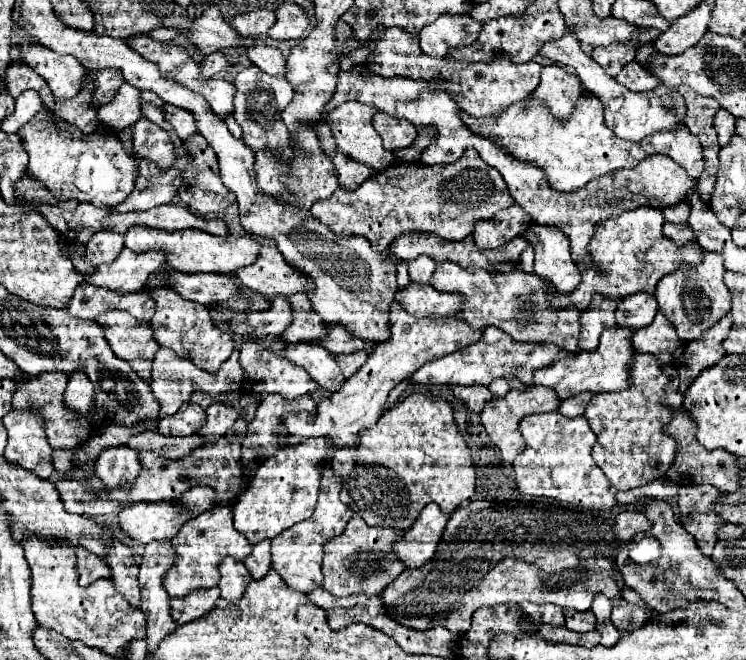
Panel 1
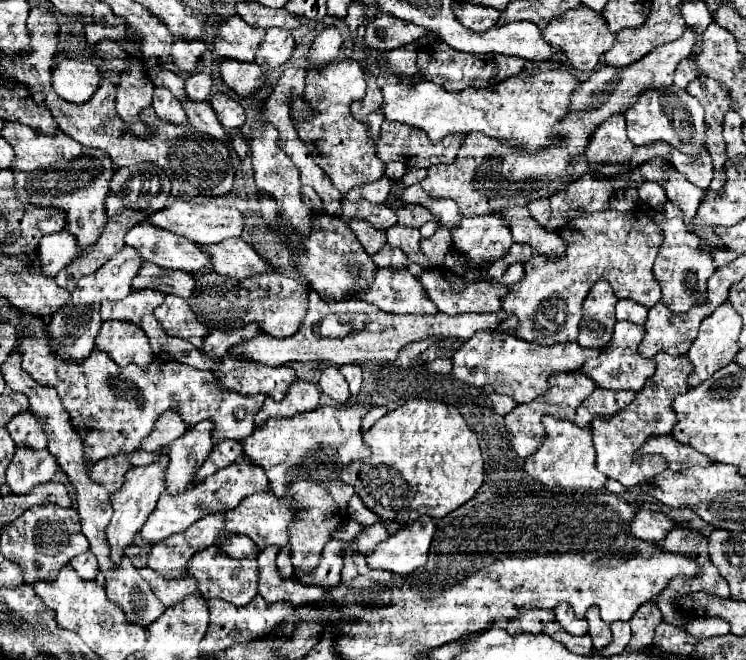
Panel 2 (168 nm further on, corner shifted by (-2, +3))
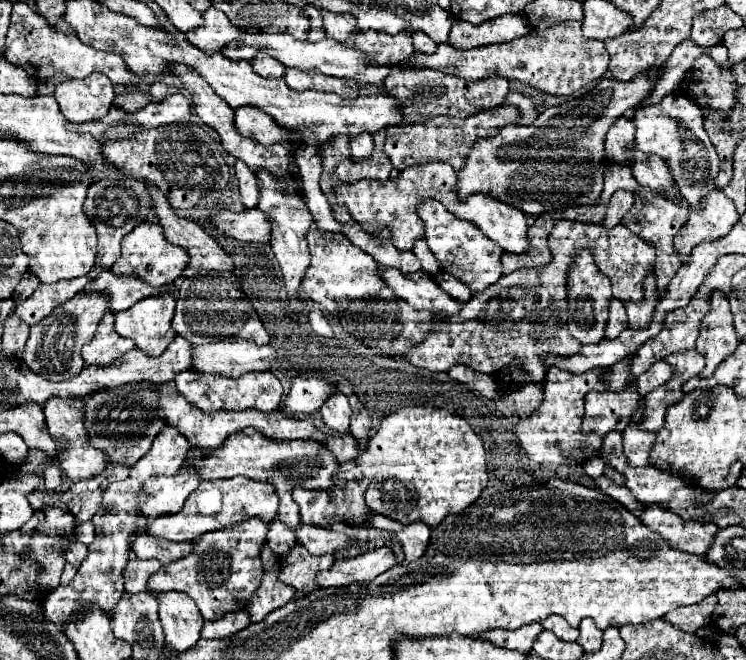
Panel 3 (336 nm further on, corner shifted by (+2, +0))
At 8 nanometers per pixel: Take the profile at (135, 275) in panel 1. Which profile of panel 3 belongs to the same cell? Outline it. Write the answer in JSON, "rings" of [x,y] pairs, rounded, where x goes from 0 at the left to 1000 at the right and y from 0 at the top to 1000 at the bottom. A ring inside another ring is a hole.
{"rings":[[[110,444],[88,456],[86,462],[78,462],[62,483],[56,483],[56,489],[40,498],[40,511],[35,517],[29,547],[38,553],[40,562],[56,568],[59,574],[67,577],[97,574],[113,556],[107,529],[115,517],[126,511],[126,502],[142,468],[145,468],[145,450],[134,444],[121,444],[121,447]]]}

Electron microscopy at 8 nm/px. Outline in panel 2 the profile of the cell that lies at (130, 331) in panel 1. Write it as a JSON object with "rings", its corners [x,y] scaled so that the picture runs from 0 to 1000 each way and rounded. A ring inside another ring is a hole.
{"rings":[[[139,488],[134,506],[129,509],[129,521],[134,530],[145,533],[161,555],[185,552],[188,558],[198,558],[206,545],[206,533],[201,527],[196,503],[174,488]]]}

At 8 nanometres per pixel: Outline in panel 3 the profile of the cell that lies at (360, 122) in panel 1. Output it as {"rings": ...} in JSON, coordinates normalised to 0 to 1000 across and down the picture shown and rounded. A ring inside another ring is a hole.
{"rings":[[[483,47],[477,53],[475,71],[480,71],[485,80],[491,80],[499,92],[509,98],[523,98],[523,92],[539,92],[547,89],[555,80],[552,71],[552,50],[536,47],[534,53],[517,53],[512,47]]]}

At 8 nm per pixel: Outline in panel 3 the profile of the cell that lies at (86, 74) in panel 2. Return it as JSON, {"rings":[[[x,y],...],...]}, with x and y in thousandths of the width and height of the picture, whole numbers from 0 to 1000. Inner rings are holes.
{"rings":[[[121,114],[115,120],[94,120],[75,132],[75,153],[86,177],[97,186],[137,180],[153,159],[153,129],[142,114]]]}

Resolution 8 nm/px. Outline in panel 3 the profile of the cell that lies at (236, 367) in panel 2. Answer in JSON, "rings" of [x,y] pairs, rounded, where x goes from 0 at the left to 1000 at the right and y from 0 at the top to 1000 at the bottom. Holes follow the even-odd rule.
{"rings":[[[244,562],[233,571],[233,580],[241,592],[241,598],[247,598],[249,605],[255,605],[255,611],[260,611],[260,617],[265,617],[268,623],[327,623],[327,620],[346,620],[351,626],[362,626],[367,620],[375,617],[378,608],[378,583],[375,577],[359,565],[330,565],[319,574],[308,574],[300,568],[271,568],[265,562]]]}

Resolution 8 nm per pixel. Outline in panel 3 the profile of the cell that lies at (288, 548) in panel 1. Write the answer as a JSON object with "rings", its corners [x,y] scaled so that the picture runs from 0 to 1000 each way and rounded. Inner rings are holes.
{"rings":[[[322,653],[314,656],[298,671],[298,677],[287,683],[271,683],[265,677],[257,677],[252,683],[249,702],[265,714],[265,723],[271,729],[287,729],[287,726],[308,726],[316,720],[330,720],[335,726],[359,729],[370,738],[375,753],[373,768],[373,786],[383,792],[389,802],[397,802],[405,795],[399,765],[391,759],[391,741],[397,735],[413,738],[413,741],[432,741],[445,738],[445,717],[453,711],[453,698],[437,686],[437,680],[429,671],[421,668],[365,668],[354,665],[346,653]]]}

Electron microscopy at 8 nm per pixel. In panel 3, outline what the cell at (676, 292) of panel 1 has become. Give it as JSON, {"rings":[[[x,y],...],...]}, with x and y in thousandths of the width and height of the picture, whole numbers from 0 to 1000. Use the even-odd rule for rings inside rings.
{"rings":[[[855,283],[850,289],[850,311],[834,332],[834,341],[839,341],[858,362],[866,362],[866,368],[877,371],[877,377],[879,377],[877,414],[879,414],[879,423],[882,423],[882,444],[885,444],[885,450],[893,444],[895,423],[901,423],[906,417],[909,405],[912,405],[912,389],[903,380],[901,362],[912,350],[912,344],[920,338],[922,323],[925,323],[922,305],[909,308],[906,302],[893,302],[893,295],[877,295],[877,289],[871,289],[869,283]]]}

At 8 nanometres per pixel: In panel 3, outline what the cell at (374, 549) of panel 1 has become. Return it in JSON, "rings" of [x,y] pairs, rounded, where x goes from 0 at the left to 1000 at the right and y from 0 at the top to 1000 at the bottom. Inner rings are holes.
{"rings":[[[397,823],[389,832],[386,844],[383,841],[373,844],[373,856],[375,856],[373,877],[378,883],[394,889],[394,895],[399,902],[405,902],[405,898],[410,902],[426,889],[424,886],[425,868],[442,862],[448,850],[449,847],[444,839],[421,844],[405,826]]]}

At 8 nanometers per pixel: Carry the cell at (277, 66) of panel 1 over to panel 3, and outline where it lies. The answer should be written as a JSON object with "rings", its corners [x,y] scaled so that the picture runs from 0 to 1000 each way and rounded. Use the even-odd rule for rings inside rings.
{"rings":[[[279,11],[271,20],[271,29],[273,35],[265,44],[260,44],[263,56],[252,56],[252,62],[268,77],[276,77],[276,80],[295,77],[298,71],[303,71],[308,62],[314,62],[324,50],[322,44],[308,38],[306,26],[298,17],[287,11]]]}

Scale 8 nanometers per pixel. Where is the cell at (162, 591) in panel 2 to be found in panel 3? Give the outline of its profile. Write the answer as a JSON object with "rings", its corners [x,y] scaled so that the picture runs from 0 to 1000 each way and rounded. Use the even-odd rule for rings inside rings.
{"rings":[[[174,847],[166,862],[166,883],[172,898],[196,895],[196,880],[212,865],[214,853],[209,847]]]}

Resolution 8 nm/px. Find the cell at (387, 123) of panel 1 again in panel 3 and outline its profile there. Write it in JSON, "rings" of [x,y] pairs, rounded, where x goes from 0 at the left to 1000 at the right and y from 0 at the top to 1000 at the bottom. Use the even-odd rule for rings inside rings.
{"rings":[[[676,159],[623,180],[588,174],[579,177],[571,188],[528,189],[517,195],[515,235],[534,259],[574,244],[595,244],[603,247],[609,256],[619,256],[619,247],[625,247],[625,235],[630,232],[630,223],[635,223],[641,211],[654,211],[662,202],[668,205],[670,192],[689,189],[692,180],[694,180],[694,162]]]}

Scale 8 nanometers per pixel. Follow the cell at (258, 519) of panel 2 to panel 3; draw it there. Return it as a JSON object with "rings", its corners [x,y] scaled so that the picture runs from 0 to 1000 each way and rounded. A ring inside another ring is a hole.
{"rings":[[[338,783],[322,795],[308,802],[284,805],[260,817],[260,829],[255,841],[217,856],[209,871],[201,874],[201,895],[220,898],[220,895],[244,895],[260,908],[265,917],[268,932],[276,941],[298,938],[303,929],[330,923],[330,914],[340,902],[351,877],[351,853],[349,853],[349,832],[357,820],[359,792],[346,783]]]}

